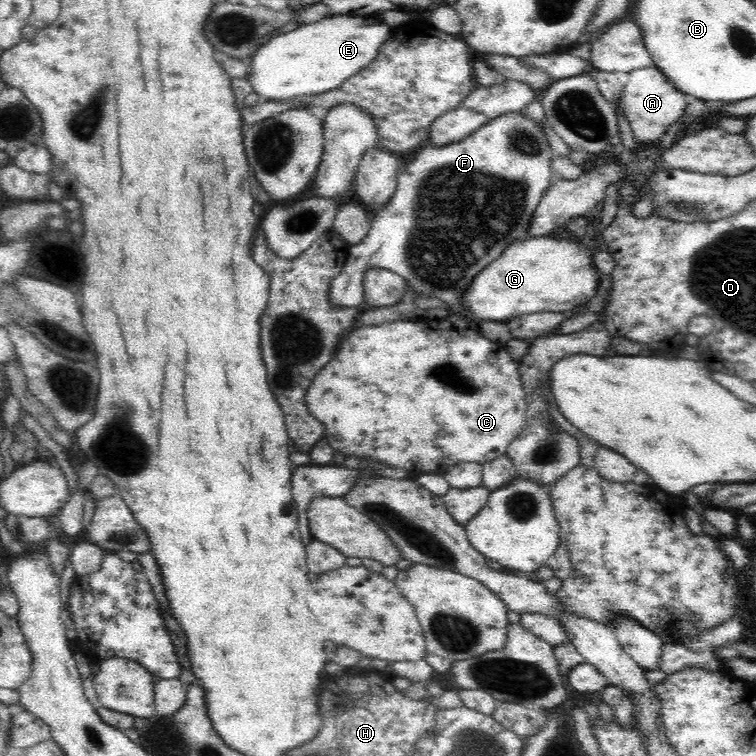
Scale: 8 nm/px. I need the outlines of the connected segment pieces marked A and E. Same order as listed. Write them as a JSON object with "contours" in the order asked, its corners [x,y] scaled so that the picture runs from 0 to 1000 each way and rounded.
{"contours":[[[[866,85],[832,97],[820,139],[845,192],[872,190],[884,167],[893,164],[910,140],[906,124],[884,108],[881,99]]],[[[444,20],[444,21],[431,21],[427,25],[423,25],[418,29],[413,29],[413,32],[406,30],[402,34],[390,34],[386,40],[381,40],[381,42],[369,45],[368,48],[362,48],[358,50],[352,58],[347,60],[347,63],[337,69],[328,82],[328,87],[331,87],[331,95],[328,95],[325,103],[331,107],[336,122],[339,122],[343,127],[352,127],[354,132],[384,132],[384,130],[389,130],[392,127],[402,127],[407,124],[423,124],[426,122],[434,122],[434,119],[442,119],[442,116],[447,116],[458,106],[458,103],[463,103],[463,101],[468,101],[468,98],[474,98],[479,90],[484,90],[497,74],[500,74],[500,69],[503,69],[503,63],[508,61],[508,56],[513,53],[513,48],[516,48],[516,42],[519,42],[519,37],[513,34],[513,32],[508,32],[508,29],[503,29],[503,24],[500,21],[474,21],[474,24],[468,24],[468,20]]]]}

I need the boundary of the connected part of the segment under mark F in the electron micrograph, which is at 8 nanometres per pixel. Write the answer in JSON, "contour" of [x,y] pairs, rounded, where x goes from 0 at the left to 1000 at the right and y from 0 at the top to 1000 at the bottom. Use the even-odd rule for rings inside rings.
{"contour":[[[680,147],[647,157],[640,167],[632,168],[632,172],[628,172],[622,180],[612,183],[608,188],[593,190],[590,193],[561,190],[553,197],[553,205],[548,212],[545,212],[542,217],[534,217],[533,222],[528,226],[524,254],[519,257],[519,262],[511,267],[507,278],[492,284],[492,299],[489,307],[487,307],[487,312],[484,312],[484,315],[474,324],[462,325],[459,343],[455,348],[455,354],[452,354],[452,362],[447,362],[447,366],[442,368],[438,374],[437,386],[434,386],[437,401],[452,406],[458,411],[471,413],[474,405],[481,398],[480,366],[489,356],[511,356],[534,368],[538,378],[548,384],[550,389],[563,392],[563,394],[579,394],[579,397],[585,397],[587,402],[593,402],[598,410],[622,415],[622,413],[616,410],[616,405],[611,402],[611,389],[622,381],[627,365],[630,365],[638,354],[643,354],[653,341],[659,341],[659,339],[664,336],[664,331],[667,331],[675,320],[680,320],[680,317],[696,317],[696,315],[698,315],[696,304],[701,302],[701,299],[698,299],[698,296],[704,294],[701,288],[706,286],[706,279],[714,272],[714,265],[717,265],[717,259],[721,258],[720,254],[726,249],[728,231],[730,226],[733,226],[728,221],[728,216],[733,208],[730,197],[728,196],[728,189],[725,189],[725,184],[722,184],[720,171],[717,171],[709,160],[693,155],[693,149],[689,147]],[[630,320],[638,320],[638,325],[640,325],[640,328],[635,325],[635,333],[627,333],[627,331],[624,331],[624,325],[627,325]]]}

